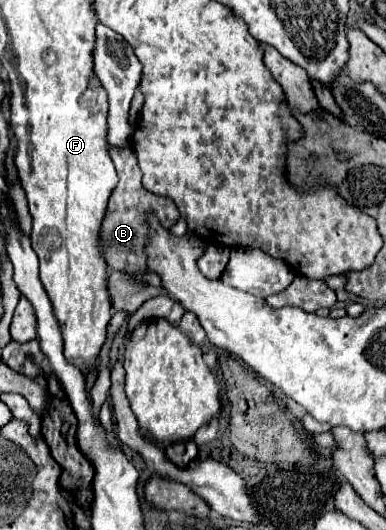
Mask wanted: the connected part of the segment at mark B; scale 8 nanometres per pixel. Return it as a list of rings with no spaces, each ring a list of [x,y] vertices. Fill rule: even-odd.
[[[110,147],[110,157],[116,165],[118,185],[112,191],[112,197],[108,203],[108,213],[106,213],[106,219],[102,223],[102,231],[100,231],[102,233],[104,259],[108,263],[108,271],[126,271],[126,273],[132,273],[136,277],[142,277],[142,273],[146,271],[144,247],[148,241],[148,225],[144,221],[144,213],[146,211],[156,213],[162,227],[172,227],[180,219],[180,215],[178,215],[178,209],[172,203],[172,199],[154,195],[154,193],[144,189],[142,171],[138,167],[136,153],[130,147],[126,147],[126,149]]]

